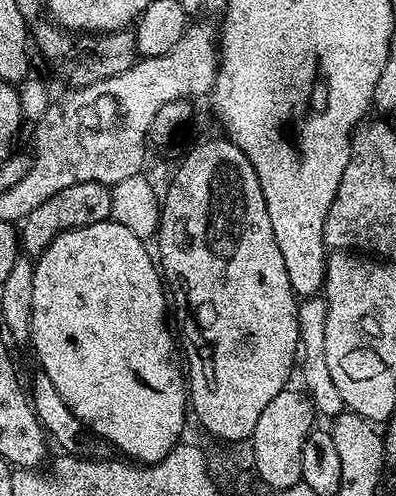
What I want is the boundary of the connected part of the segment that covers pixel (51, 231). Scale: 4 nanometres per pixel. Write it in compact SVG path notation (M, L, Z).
M100 182L69 184L69 188L61 188L61 192L49 196L49 200L42 204L37 204L37 208L33 208L33 212L23 218L17 230L22 253L32 260L40 258L45 248L49 248L49 244L53 244L57 236L61 236L61 232L108 221L112 208L111 187Z

